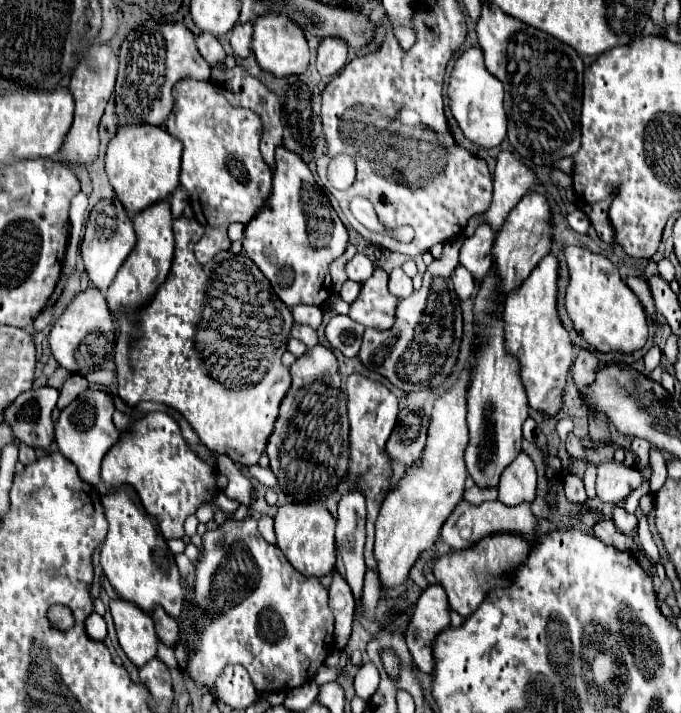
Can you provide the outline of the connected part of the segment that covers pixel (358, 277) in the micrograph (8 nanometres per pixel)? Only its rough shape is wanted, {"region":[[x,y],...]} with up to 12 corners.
{"region":[[356,253],[346,263],[346,275],[352,281],[366,281],[374,265]]}

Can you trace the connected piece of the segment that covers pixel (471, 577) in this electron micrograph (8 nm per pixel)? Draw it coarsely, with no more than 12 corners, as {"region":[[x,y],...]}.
{"region":[[516,533],[438,557],[432,573],[468,617],[526,559]]}

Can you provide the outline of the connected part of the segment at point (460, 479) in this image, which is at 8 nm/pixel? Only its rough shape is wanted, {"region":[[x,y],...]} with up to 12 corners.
{"region":[[468,371],[436,401],[422,457],[376,521],[396,589],[464,493]]}

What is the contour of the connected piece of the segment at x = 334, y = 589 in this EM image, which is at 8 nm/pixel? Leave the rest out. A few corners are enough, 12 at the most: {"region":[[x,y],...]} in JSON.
{"region":[[338,571],[330,585],[336,649],[352,631],[356,599]]}

